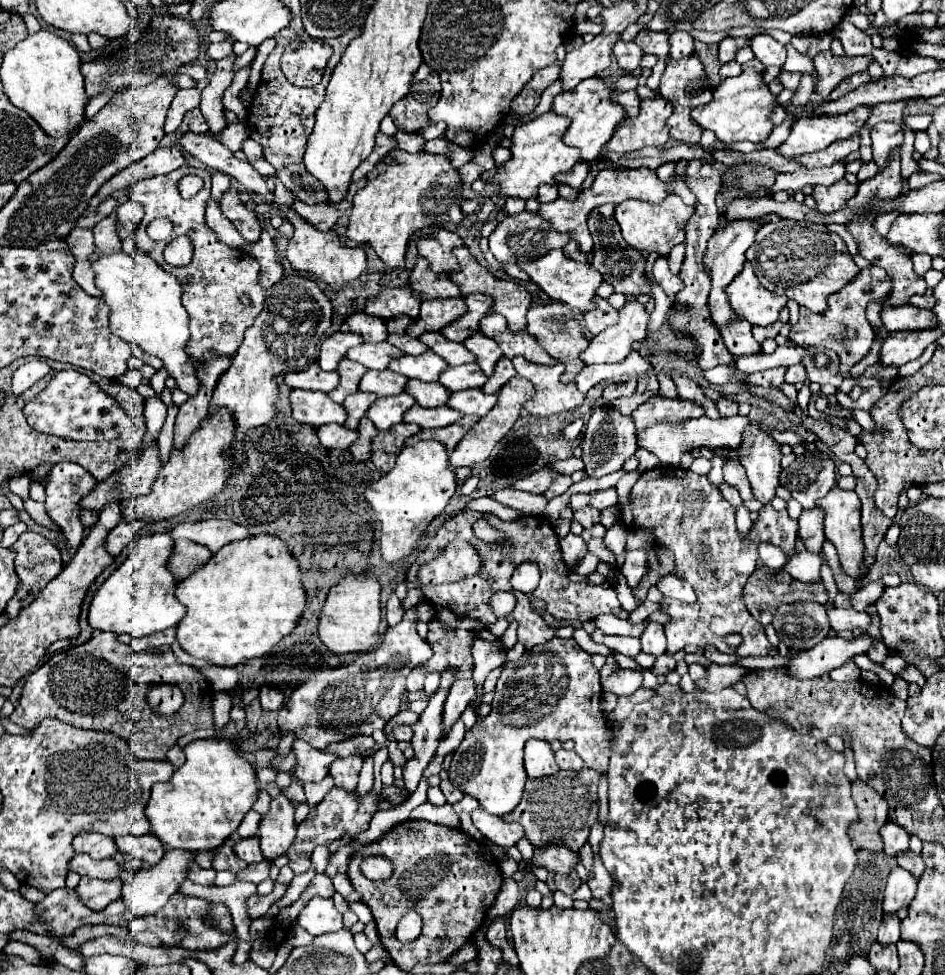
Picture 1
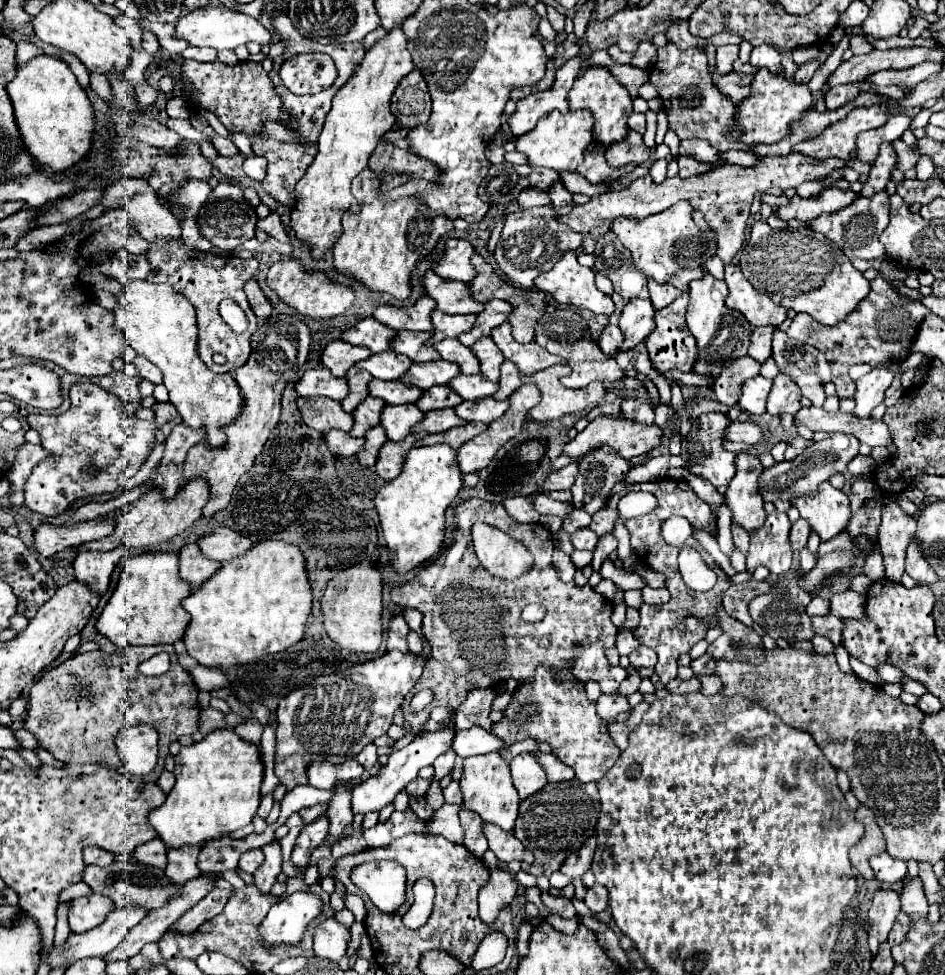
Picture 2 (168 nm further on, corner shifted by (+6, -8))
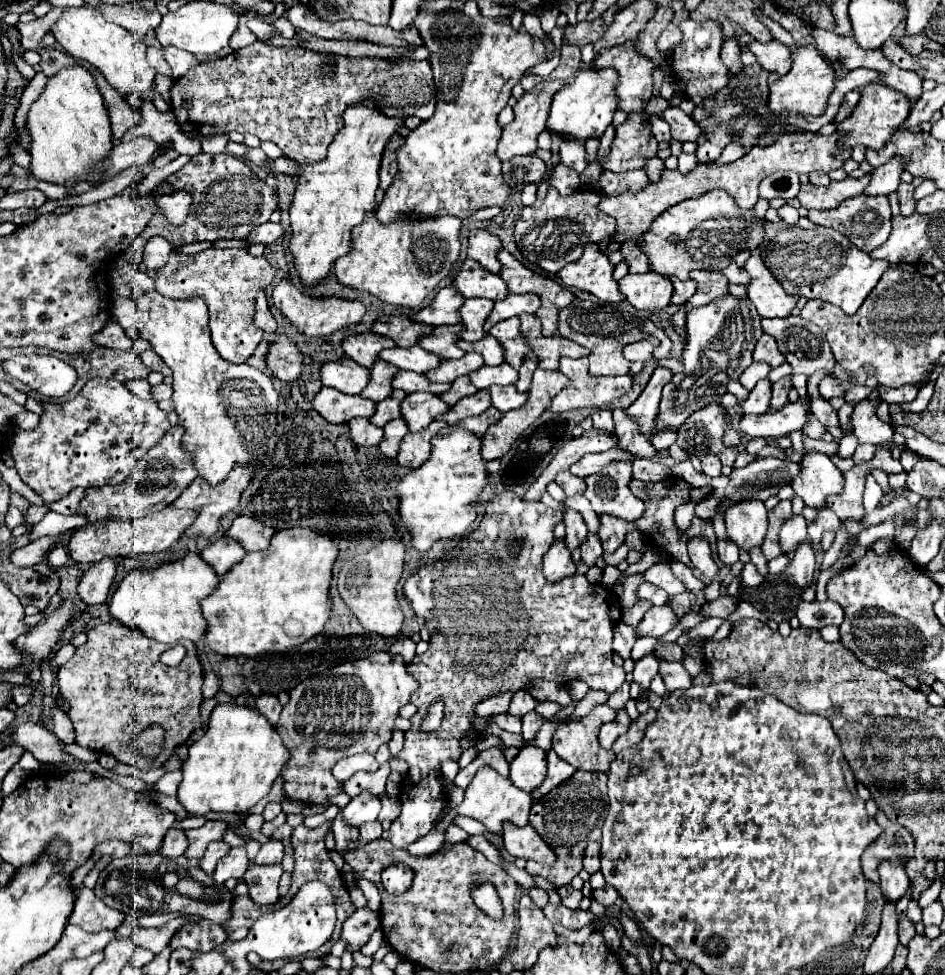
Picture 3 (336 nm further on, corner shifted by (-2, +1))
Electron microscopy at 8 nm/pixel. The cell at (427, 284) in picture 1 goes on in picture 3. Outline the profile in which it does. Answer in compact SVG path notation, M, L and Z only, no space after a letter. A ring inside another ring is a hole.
M471 259L463 261L461 269L455 275L453 285L465 299L485 297L485 299L497 301L497 299L505 299L507 295L507 285L503 283L503 279L495 273L481 269L479 263Z

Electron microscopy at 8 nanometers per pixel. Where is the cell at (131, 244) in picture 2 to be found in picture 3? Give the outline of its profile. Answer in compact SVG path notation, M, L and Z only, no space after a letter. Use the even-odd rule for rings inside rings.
M151 237L149 243L145 243L145 255L143 255L145 267L147 269L159 269L159 265L163 265L163 261L167 261L171 249L173 249L173 245L167 239Z

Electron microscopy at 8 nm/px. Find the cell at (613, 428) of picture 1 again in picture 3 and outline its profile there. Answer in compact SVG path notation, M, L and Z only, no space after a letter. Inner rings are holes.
M611 463L603 473L585 477L585 497L591 501L595 513L615 515L625 521L635 521L643 515L645 505L629 491L631 465Z

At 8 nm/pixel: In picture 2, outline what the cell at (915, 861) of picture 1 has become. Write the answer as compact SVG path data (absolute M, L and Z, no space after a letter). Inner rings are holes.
M919 878L903 884L903 890L901 890L901 910L907 912L909 916L927 914L929 912L929 904L925 900L923 886L921 886Z

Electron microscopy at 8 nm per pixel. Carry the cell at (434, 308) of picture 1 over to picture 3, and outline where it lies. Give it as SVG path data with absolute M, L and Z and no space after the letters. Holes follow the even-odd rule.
M465 299L465 303L459 309L461 323L465 327L461 333L461 339L477 341L477 339L485 337L487 333L483 331L483 323L489 317L491 309L493 309L491 299Z

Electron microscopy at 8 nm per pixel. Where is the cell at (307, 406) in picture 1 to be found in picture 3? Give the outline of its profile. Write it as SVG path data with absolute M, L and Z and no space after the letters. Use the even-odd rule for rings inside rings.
M321 387L313 399L313 409L329 423L347 423L353 417L371 417L375 403L359 395L345 395L331 387Z

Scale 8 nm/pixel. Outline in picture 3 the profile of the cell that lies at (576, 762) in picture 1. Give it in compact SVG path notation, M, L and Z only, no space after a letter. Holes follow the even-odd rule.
M553 749L547 751L547 765L549 765L549 773L547 773L547 779L543 781L543 785L531 795L533 799L541 797L543 793L549 793L553 787L557 787L561 781L569 779L573 773L575 773L575 767L569 765L567 761L563 761Z

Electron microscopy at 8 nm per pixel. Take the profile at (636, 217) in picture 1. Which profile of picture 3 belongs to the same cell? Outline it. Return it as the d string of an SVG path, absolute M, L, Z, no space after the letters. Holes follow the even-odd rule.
M721 189L705 193L703 197L681 201L661 213L647 233L641 235L641 247L647 253L649 265L655 273L689 279L689 271L723 271L735 253L745 247L757 249L763 239L763 223L753 221L753 213L743 213L735 201Z

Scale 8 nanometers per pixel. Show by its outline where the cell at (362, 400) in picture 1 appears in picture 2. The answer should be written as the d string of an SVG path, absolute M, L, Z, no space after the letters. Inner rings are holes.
M369 396L367 402L363 402L363 406L359 406L359 410L355 410L353 418L355 418L355 424L351 428L351 436L359 438L359 436L365 436L367 430L375 428L381 424L381 412L385 408L385 400L381 398L373 398Z

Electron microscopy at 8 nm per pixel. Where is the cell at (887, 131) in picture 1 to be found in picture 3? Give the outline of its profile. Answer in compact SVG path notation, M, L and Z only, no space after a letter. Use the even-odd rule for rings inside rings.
M895 155L889 163L877 167L871 173L871 183L867 185L865 193L867 195L889 195L889 193L897 191L897 187L901 183L899 181L901 173L903 173L903 159L899 159Z

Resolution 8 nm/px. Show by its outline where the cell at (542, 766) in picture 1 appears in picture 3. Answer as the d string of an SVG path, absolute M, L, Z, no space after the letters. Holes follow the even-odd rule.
M521 747L519 755L511 761L509 779L523 791L533 793L547 775L545 751L539 747Z

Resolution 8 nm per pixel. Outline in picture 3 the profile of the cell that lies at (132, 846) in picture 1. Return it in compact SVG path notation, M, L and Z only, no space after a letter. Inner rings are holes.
M171 827L163 839L163 845L159 849L159 853L163 857L179 857L183 855L187 849L187 837L183 833L183 829L179 827Z

